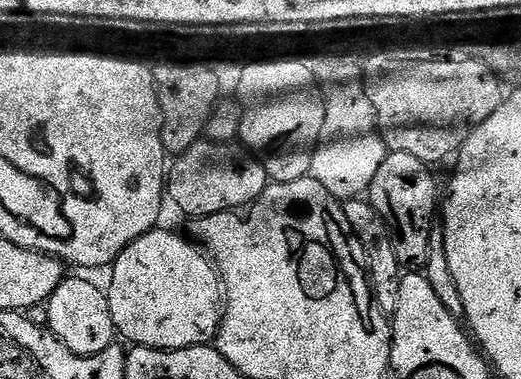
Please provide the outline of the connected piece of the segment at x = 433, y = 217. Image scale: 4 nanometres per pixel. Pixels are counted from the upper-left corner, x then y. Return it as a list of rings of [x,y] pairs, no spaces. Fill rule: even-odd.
[[[391,152],[381,168],[377,168],[377,176],[373,176],[369,201],[390,228],[393,248],[403,268],[423,268],[427,263],[430,232],[437,225],[437,203],[441,198],[441,194],[435,191],[435,178],[431,170],[432,167],[417,160],[417,156]]]

